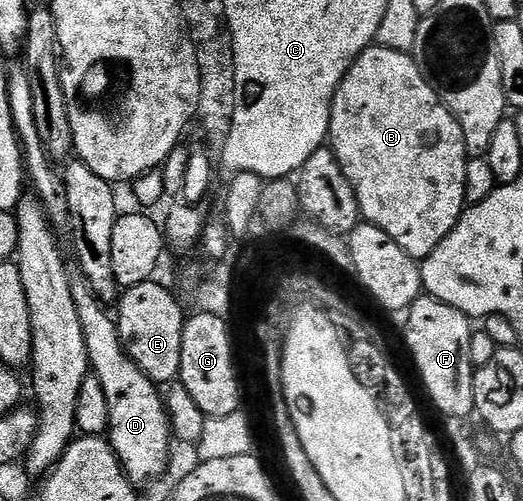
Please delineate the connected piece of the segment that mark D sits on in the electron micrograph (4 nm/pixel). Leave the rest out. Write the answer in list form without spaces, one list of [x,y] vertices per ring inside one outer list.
[[[86,280],[71,281],[70,287],[80,312],[93,375],[104,384],[110,404],[108,441],[117,451],[131,482],[150,482],[168,470],[162,462],[162,413],[168,409],[167,403],[162,402],[162,394],[158,391],[161,389],[156,383],[130,359],[118,335],[118,323],[106,311],[109,310],[107,303],[98,297],[94,287]]]

